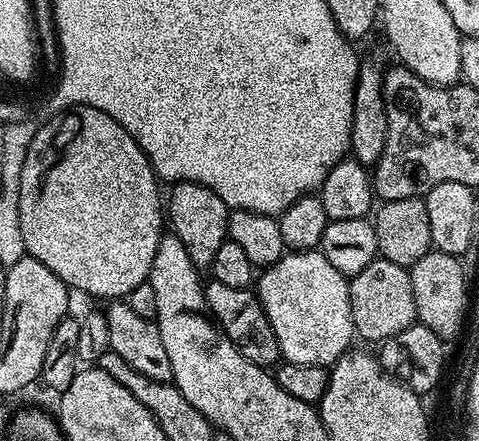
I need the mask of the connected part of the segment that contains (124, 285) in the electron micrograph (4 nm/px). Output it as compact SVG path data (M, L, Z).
M89 106L79 107L78 114L80 123L76 126L76 135L65 144L60 159L49 170L48 146L56 142L55 124L41 125L28 145L20 173L24 249L27 257L46 264L46 268L73 291L81 290L92 298L103 300L124 300L138 284L148 281L154 252L158 252L158 244L166 233L166 206L162 201L162 190L160 194L161 183L134 136L130 136L114 116L106 116L106 112Z

